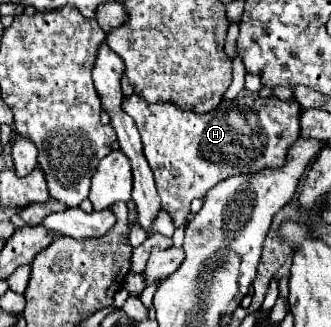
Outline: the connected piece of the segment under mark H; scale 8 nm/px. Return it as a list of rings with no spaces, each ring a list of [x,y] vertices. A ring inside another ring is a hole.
[[[129,96],[123,100],[123,110],[135,120],[137,130],[143,140],[145,158],[155,174],[155,184],[159,186],[159,198],[163,202],[163,210],[171,216],[175,228],[181,228],[189,220],[189,204],[195,198],[203,198],[207,190],[211,190],[217,182],[241,174],[241,172],[261,172],[261,170],[277,170],[285,164],[287,152],[293,142],[299,138],[299,110],[297,102],[283,102],[279,98],[235,98],[223,100],[215,110],[207,114],[185,112],[175,108],[169,102],[149,104],[141,96]]]

